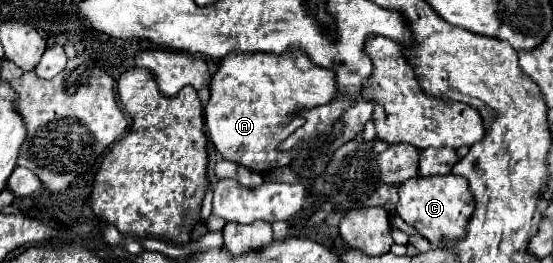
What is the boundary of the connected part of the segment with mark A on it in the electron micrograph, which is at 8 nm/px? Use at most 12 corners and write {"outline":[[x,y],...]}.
{"outline":[[303,50],[233,51],[205,106],[215,150],[259,172],[299,108],[337,96],[335,72]]}

